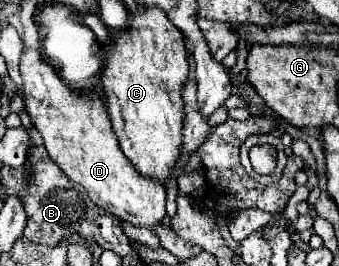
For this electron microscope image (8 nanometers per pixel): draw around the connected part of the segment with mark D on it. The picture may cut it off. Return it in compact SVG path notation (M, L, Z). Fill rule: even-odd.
M27 47L21 55L21 75L25 87L25 109L41 133L45 149L63 173L83 185L95 205L107 213L113 213L135 227L151 229L161 223L165 217L165 189L161 189L161 185L153 185L153 181L145 177L139 177L133 165L129 165L129 159L119 149L119 141L111 129L103 101L95 93L85 95L71 91L43 55Z

